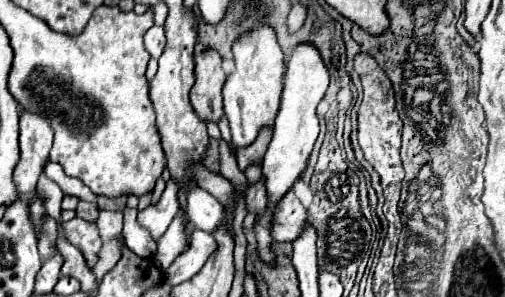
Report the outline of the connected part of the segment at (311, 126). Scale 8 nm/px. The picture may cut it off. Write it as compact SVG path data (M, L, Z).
M300 44L294 48L288 72L284 76L284 94L282 94L282 106L276 118L272 142L268 146L268 152L262 160L262 178L266 186L268 206L264 214L254 222L254 234L256 234L256 252L260 260L268 266L276 266L276 254L272 252L272 220L278 206L278 200L294 186L294 182L302 176L306 170L308 156L312 152L312 146L318 138L318 118L316 118L316 106L322 100L324 92L328 88L328 70L324 68L324 62L320 58L320 52L310 44Z

